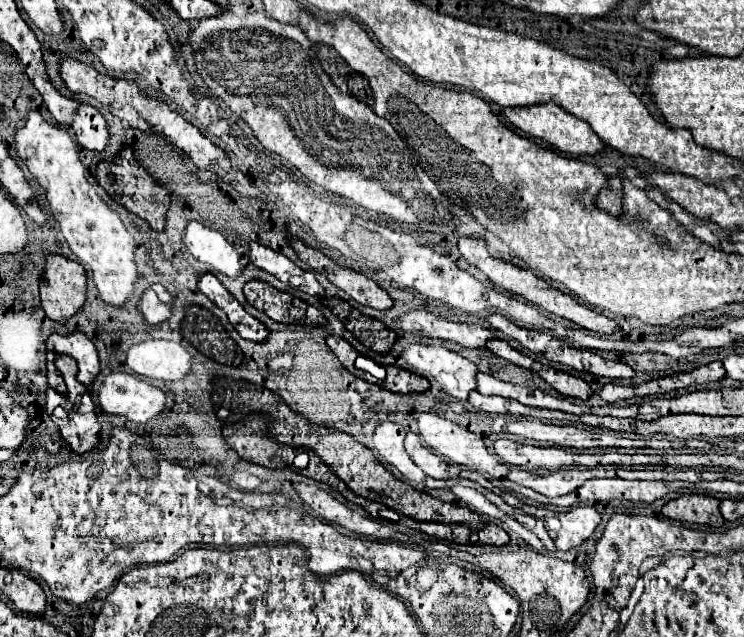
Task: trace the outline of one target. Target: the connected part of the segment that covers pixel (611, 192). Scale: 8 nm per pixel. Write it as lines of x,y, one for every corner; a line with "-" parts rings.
614,177
610,187
598,195
598,207
610,211
612,215
620,213
620,179

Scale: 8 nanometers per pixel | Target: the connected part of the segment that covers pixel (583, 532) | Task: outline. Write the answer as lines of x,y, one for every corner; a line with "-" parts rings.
574,507
566,513
558,513
562,523
560,531
548,531
556,549
570,549
588,539
600,523
600,513
594,507

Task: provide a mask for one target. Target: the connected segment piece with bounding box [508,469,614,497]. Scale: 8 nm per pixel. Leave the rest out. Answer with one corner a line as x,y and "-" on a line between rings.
512,469
508,475
510,481
530,487
546,497
558,497
558,495
572,493
584,481
594,479
594,477
614,477
614,473
606,469
556,469
548,473

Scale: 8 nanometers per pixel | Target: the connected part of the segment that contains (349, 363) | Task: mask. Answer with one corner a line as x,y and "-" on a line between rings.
328,335
326,341
328,341
328,347
334,351
334,355
340,359
340,363
342,363
350,373
354,373
354,375
358,375
358,377
362,377
362,379
366,377
364,371
358,371
358,369
354,367
354,357
358,355
358,351
356,351
348,341
344,341
344,339
336,337
336,335

